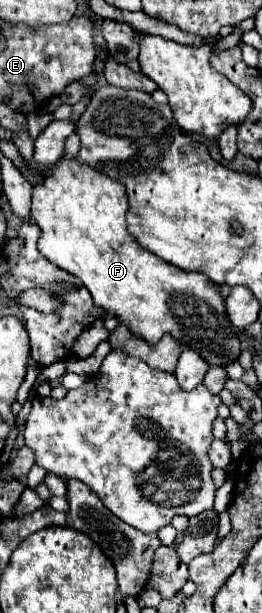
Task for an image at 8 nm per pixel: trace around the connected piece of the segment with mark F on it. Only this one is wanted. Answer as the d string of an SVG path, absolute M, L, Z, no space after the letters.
M62 156L60 162L52 166L44 180L32 190L30 216L42 230L38 240L40 254L58 268L76 276L92 294L96 306L104 308L108 314L114 314L122 324L130 326L134 334L142 336L150 344L156 344L164 334L172 334L176 340L196 350L210 366L226 366L228 362L238 360L240 342L236 338L236 328L226 316L218 286L212 286L204 274L176 268L142 248L138 240L126 230L126 212L126 186L102 172L92 170L92 166L74 162L70 156Z

